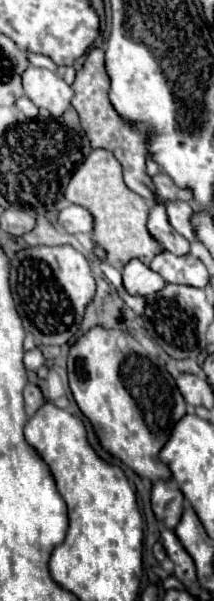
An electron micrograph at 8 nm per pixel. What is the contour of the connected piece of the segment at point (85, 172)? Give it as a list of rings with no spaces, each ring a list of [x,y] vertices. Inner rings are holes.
[[[94,149],[82,167],[72,175],[64,197],[80,207],[86,207],[94,217],[92,239],[102,245],[108,253],[108,263],[116,269],[122,269],[130,259],[140,259],[150,265],[154,255],[162,251],[160,243],[146,229],[148,219],[148,203],[130,191],[122,179],[122,167],[118,159],[106,149]]]

